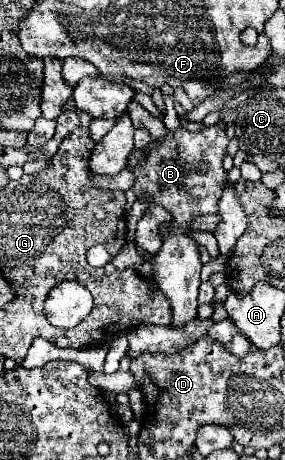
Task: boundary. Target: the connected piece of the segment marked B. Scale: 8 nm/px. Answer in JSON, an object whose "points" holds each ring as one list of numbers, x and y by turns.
{"points":[[217,122,213,128,197,132,177,128,167,130,161,140,151,142,143,152,133,150,127,160,127,170,135,176,133,192,137,202,147,200,147,204,161,204,171,214,171,222,161,228,163,246,153,258,153,270,159,290,171,302,173,326,183,326,197,316,197,288,201,284,199,272,203,264,199,260,199,244,189,232,193,232,195,218,219,214,219,198,227,182,227,170,223,168,227,144,229,138,225,122]]}

